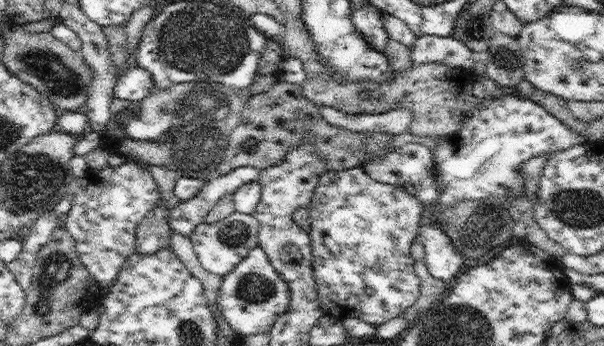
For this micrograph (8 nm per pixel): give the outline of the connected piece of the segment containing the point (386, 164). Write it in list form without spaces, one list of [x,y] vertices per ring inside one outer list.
[[[408,143],[398,150],[391,150],[388,154],[371,160],[362,168],[375,181],[402,187],[419,199],[422,205],[429,205],[441,196],[440,183],[436,178],[433,147],[430,144]]]

